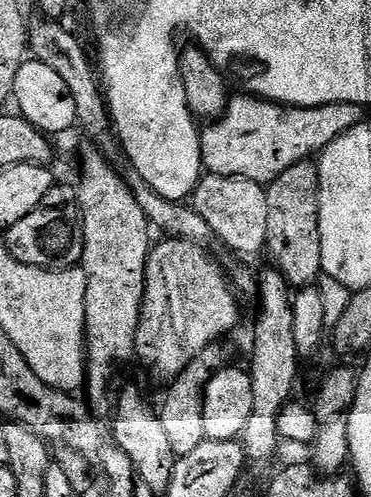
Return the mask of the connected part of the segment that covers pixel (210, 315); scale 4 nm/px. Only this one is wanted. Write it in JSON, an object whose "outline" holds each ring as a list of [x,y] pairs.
{"outline":[[[167,237],[151,249],[146,258],[146,295],[142,301],[142,319],[136,332],[137,357],[142,357],[146,366],[155,366],[166,380],[178,374],[204,348],[215,345],[238,322],[238,302],[231,279],[222,271],[222,266],[206,251],[205,245],[185,242],[182,238]]]}

